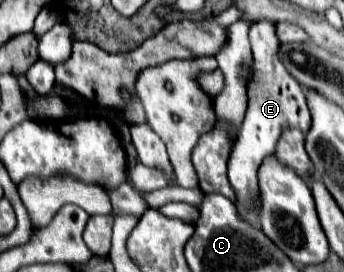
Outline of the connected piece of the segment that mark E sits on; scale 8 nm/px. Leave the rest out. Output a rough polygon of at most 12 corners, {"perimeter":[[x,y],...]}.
{"perimeter":[[275,24],[249,28],[249,110],[229,156],[239,216],[257,226],[257,168],[285,128],[311,126]]}

